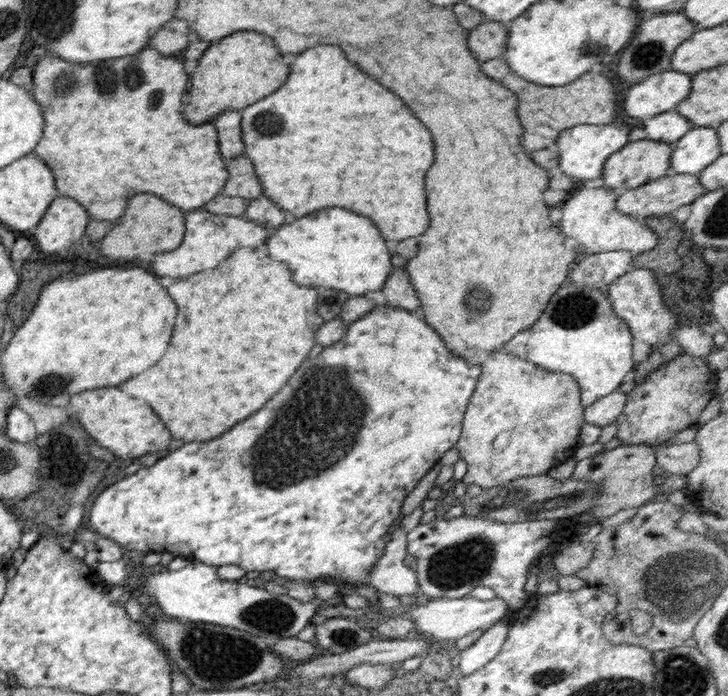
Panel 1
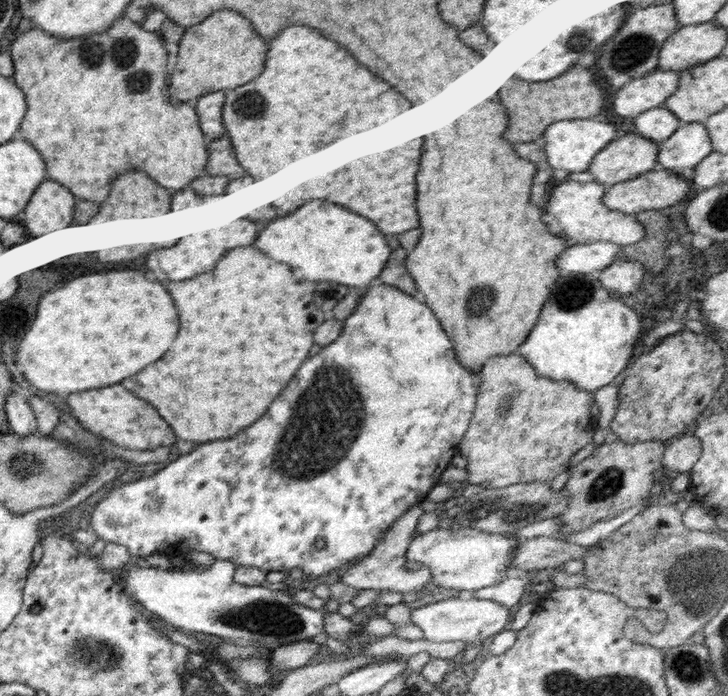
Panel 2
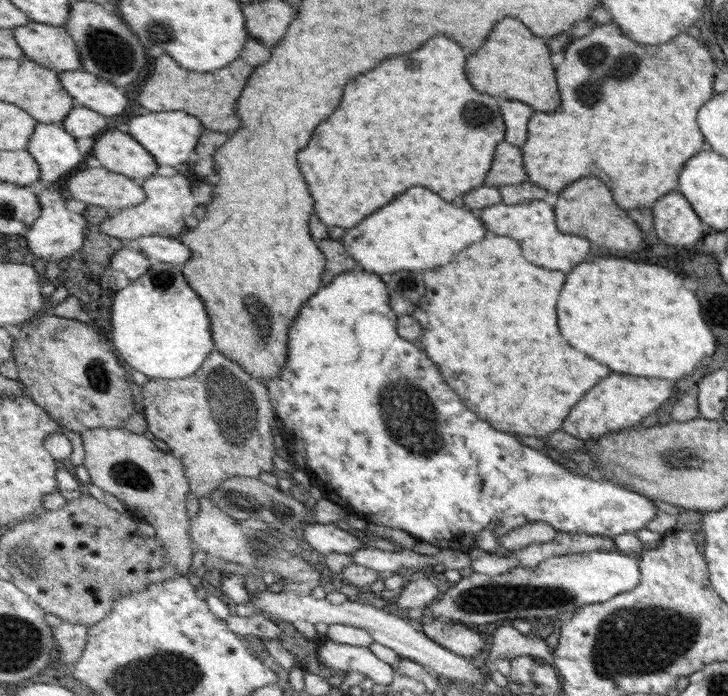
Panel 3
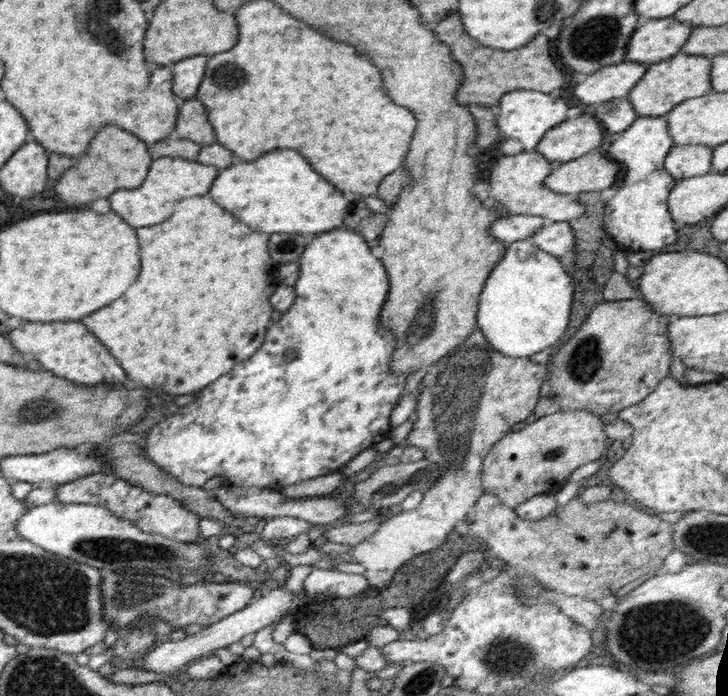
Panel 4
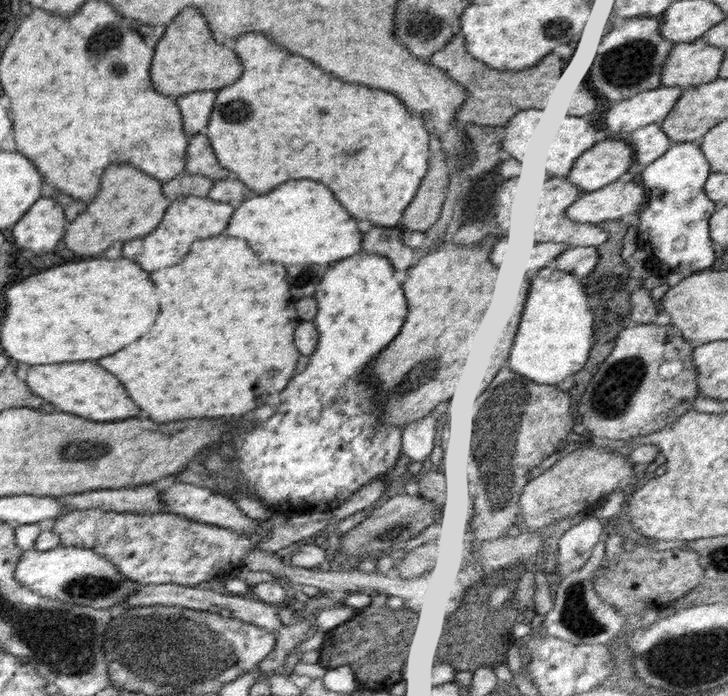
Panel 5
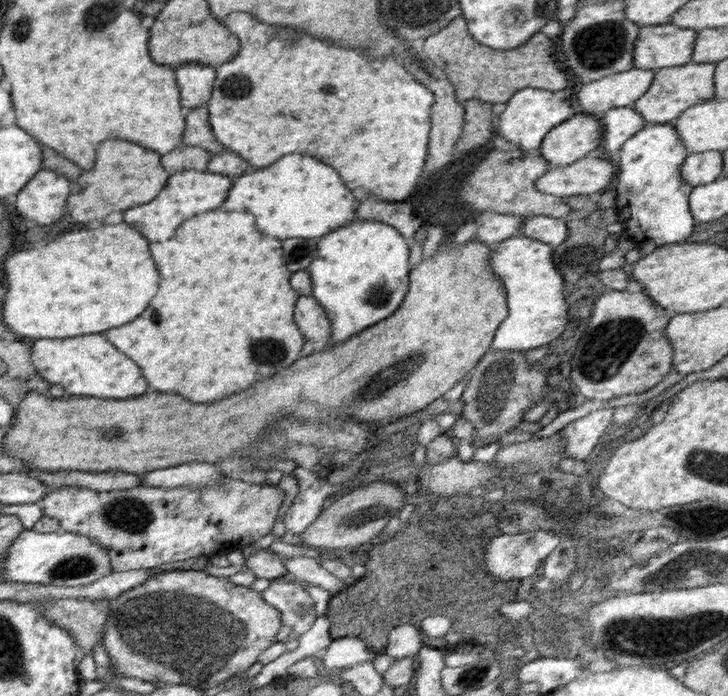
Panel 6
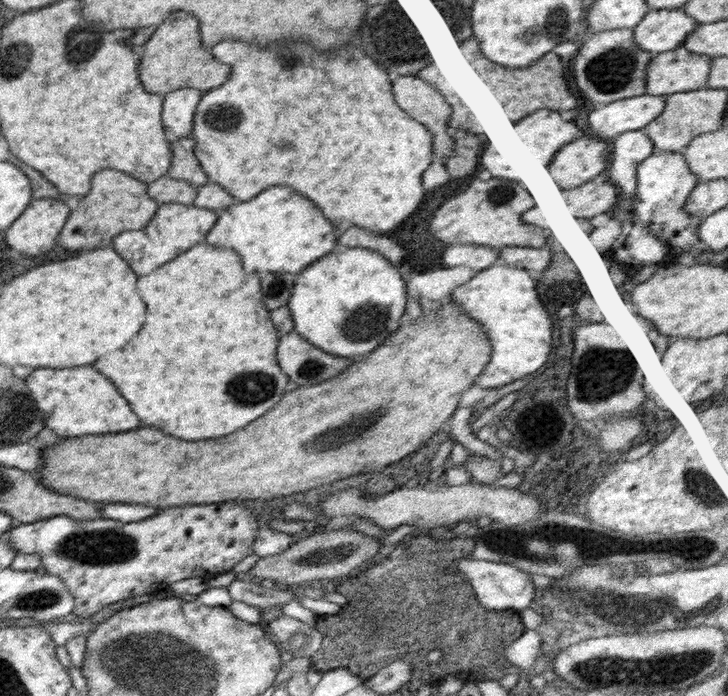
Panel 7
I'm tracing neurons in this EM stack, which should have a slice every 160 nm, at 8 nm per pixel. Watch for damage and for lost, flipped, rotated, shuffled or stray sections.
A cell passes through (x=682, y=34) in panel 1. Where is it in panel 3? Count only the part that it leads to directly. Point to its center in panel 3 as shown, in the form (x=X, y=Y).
(x=106, y=48)

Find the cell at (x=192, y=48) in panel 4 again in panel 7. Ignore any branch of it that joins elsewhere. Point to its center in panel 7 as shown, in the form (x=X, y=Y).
(x=169, y=65)

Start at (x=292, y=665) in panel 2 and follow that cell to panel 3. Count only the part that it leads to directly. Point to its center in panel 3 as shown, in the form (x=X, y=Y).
(x=464, y=642)

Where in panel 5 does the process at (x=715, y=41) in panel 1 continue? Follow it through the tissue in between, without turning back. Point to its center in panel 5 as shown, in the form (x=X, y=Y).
(x=695, y=64)

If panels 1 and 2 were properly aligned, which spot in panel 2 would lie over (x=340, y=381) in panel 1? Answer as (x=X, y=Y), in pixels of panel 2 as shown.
(x=347, y=378)

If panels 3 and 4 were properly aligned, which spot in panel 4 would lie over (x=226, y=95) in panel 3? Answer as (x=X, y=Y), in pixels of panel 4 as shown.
(x=482, y=70)

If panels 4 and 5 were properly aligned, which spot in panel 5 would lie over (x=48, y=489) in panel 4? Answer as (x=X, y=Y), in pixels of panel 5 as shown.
(x=68, y=531)

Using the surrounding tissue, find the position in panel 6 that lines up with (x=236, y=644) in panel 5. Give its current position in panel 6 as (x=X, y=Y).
(x=250, y=618)

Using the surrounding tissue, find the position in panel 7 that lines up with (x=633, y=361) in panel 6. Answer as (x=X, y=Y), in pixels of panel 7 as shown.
(x=631, y=391)

